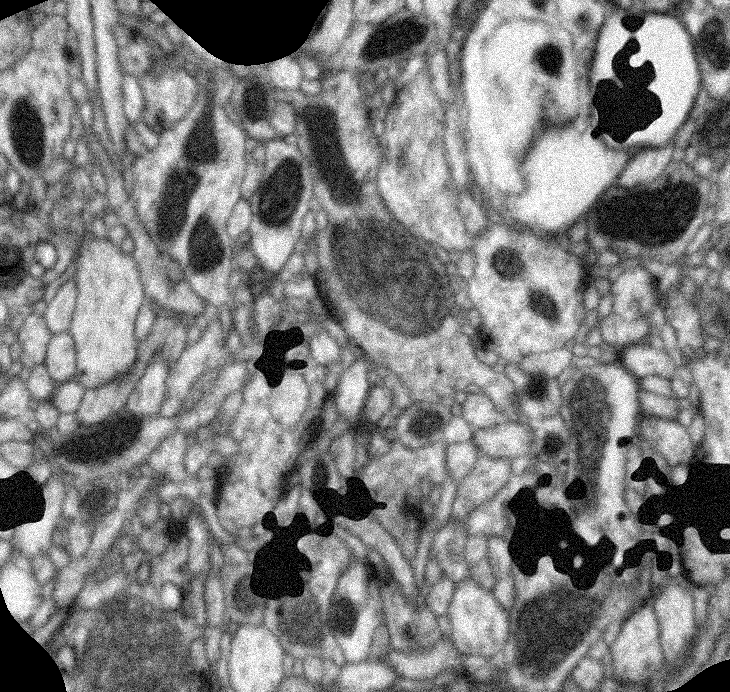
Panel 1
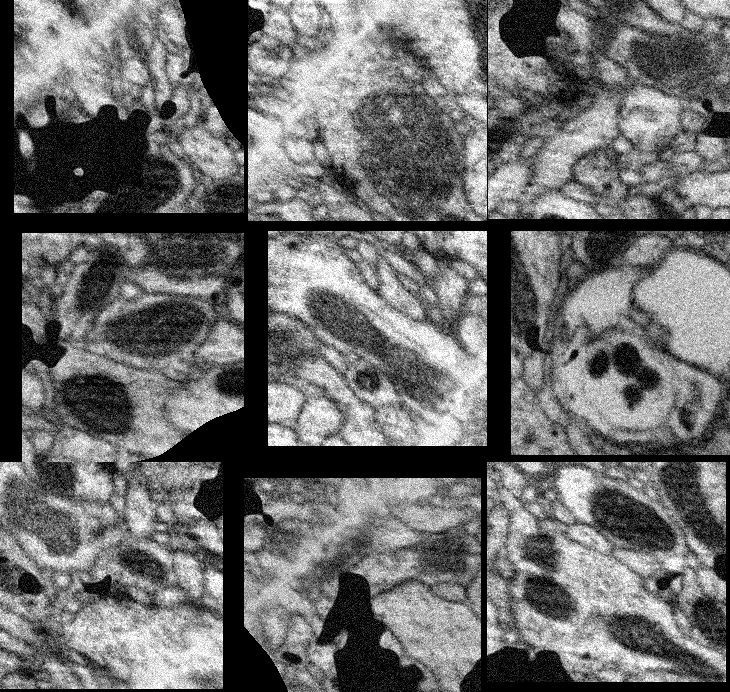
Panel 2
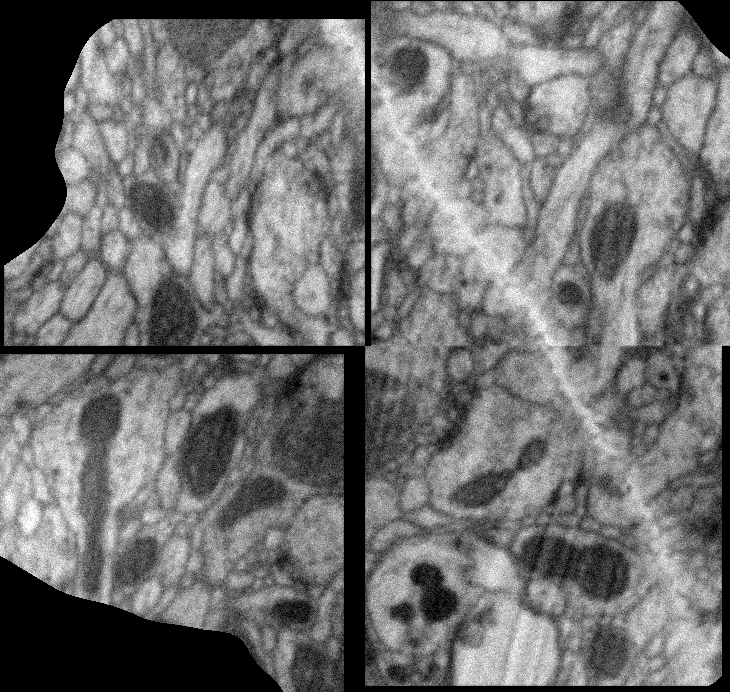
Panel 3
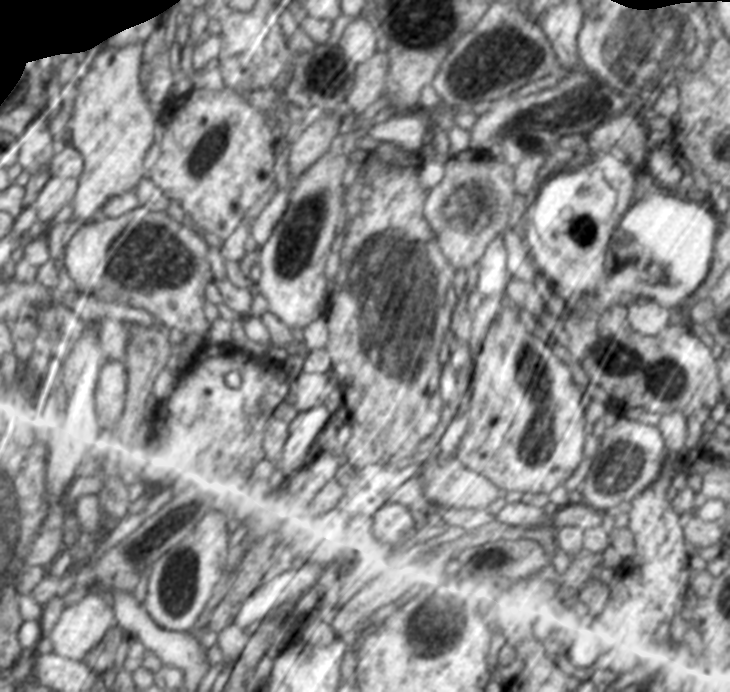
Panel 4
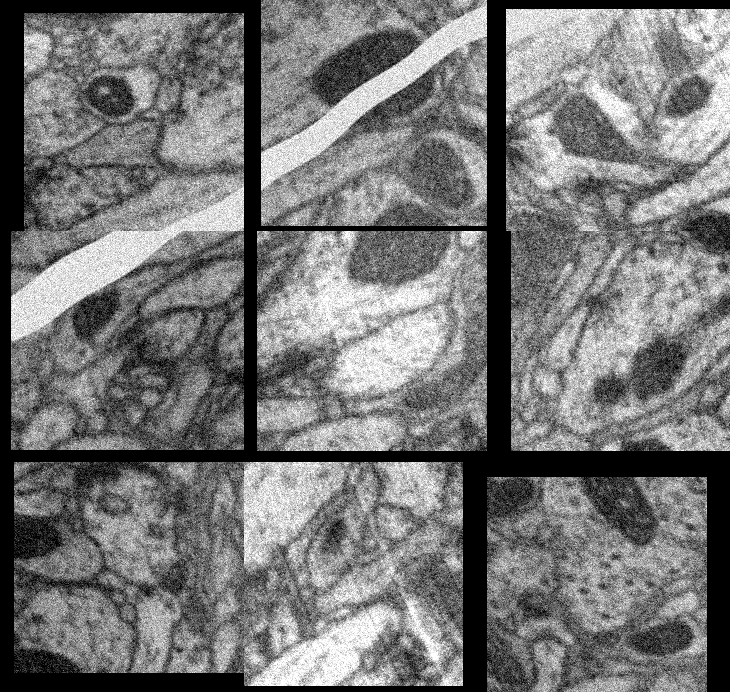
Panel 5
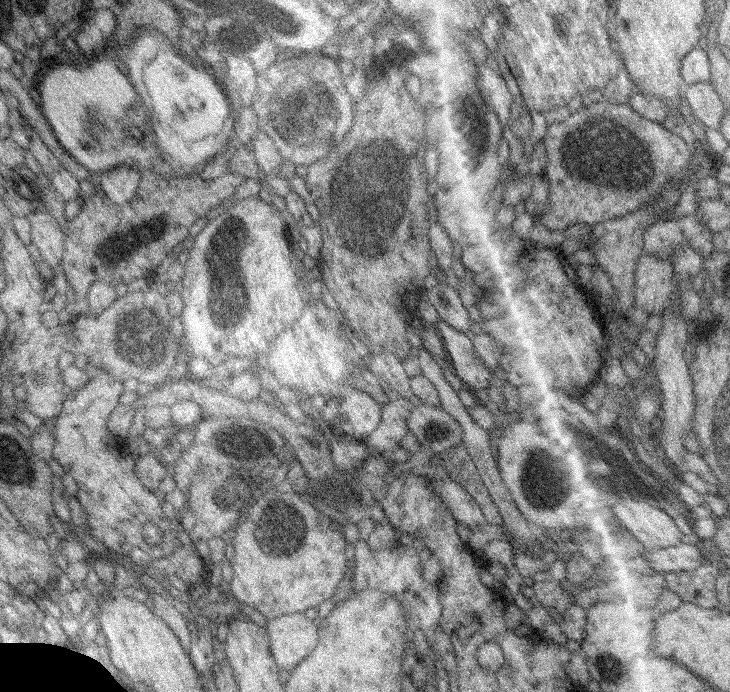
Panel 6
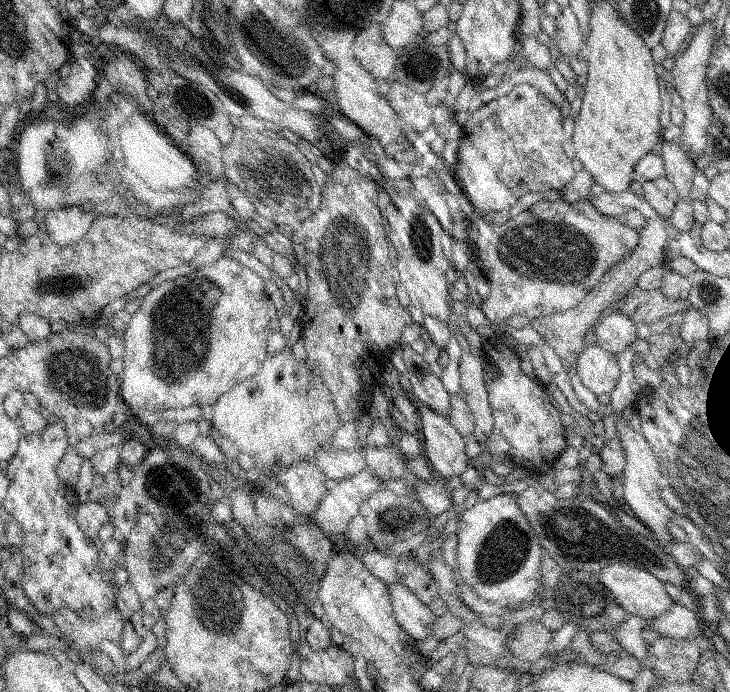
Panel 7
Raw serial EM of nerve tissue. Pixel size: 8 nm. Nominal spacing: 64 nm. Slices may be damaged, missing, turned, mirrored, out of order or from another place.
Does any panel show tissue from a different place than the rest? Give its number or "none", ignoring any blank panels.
5

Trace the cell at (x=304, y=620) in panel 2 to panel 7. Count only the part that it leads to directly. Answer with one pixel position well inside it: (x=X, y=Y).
(x=686, y=245)

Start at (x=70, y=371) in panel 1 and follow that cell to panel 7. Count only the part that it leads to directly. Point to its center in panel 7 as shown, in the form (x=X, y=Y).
(x=660, y=195)

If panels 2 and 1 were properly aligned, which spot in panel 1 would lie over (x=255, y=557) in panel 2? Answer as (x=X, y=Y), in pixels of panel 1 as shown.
(x=67, y=515)

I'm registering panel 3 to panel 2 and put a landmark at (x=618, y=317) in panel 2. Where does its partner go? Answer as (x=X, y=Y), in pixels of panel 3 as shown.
(x=477, y=589)

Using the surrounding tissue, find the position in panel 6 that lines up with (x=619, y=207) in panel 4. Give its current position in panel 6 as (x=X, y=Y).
(x=135, y=80)

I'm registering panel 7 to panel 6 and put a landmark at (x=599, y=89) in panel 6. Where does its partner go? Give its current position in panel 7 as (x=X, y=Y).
(x=545, y=193)

